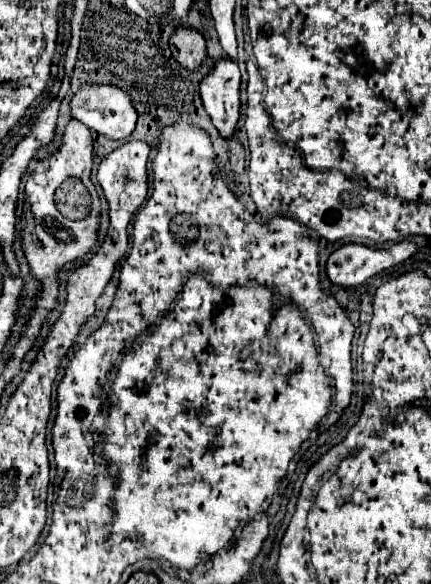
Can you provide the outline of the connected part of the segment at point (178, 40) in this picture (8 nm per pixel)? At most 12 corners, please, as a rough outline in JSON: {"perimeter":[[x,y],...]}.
{"perimeter":[[190,26],[170,36],[172,56],[188,70],[206,60],[206,40]]}

